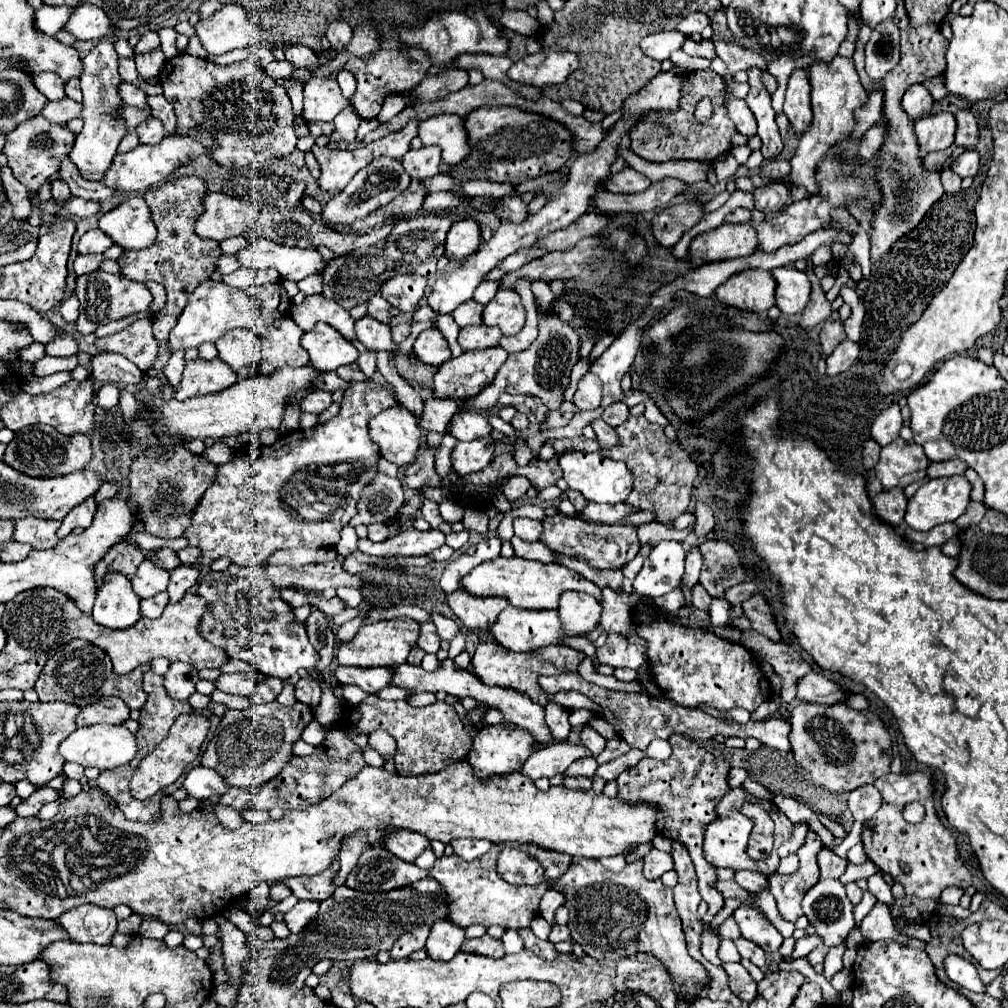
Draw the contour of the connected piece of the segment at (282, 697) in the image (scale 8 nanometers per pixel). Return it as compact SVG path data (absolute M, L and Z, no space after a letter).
M284 684L284 690L278 694L276 702L284 704L284 706L292 706L296 702L296 698L294 698L294 686L292 684Z

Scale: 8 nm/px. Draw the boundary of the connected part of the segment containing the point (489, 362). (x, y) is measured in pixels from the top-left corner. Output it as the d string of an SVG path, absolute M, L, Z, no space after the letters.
M502 346L462 352L458 358L452 358L452 360L438 366L438 370L434 374L432 394L436 398L452 398L452 400L466 400L470 396L476 396L488 382L492 382L494 374L506 362L506 358L508 358L508 352Z

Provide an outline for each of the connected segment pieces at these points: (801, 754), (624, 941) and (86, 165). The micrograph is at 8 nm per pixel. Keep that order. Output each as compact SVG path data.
M796 704L790 712L790 744L796 762L808 770L818 786L824 786L832 792L852 792L858 786L874 784L880 776L890 772L892 762L892 740L884 724L870 710L852 710L846 704Z
M574 860L558 880L566 896L566 906L570 908L568 926L572 940L578 942L586 954L596 960L620 960L636 952L650 952L668 968L676 982L676 994L686 984L688 1002L704 988L708 976L704 966L686 950L672 888L664 886L662 880L646 880L642 876L642 862L628 864L622 872L614 874L594 860Z
M102 40L88 52L88 56L82 62L84 74L80 76L80 86L84 94L84 128L76 138L76 144L70 152L70 160L76 164L76 168L82 172L86 180L102 180L104 172L112 164L112 158L116 156L120 140L128 132L124 130L124 126L120 126L120 122L108 118L108 114L112 114L112 110L116 110L116 106L120 106L122 100L118 92L118 86L122 84L122 78L118 74L118 54L110 40Z

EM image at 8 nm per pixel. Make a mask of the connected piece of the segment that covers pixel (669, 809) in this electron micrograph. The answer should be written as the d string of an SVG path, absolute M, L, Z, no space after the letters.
M672 736L670 738L672 756L668 760L654 760L654 758L642 758L634 768L624 770L618 776L618 798L624 798L628 802L652 802L660 808L660 818L656 822L658 834L682 842L690 858L696 866L698 874L698 888L702 894L702 900L708 904L708 914L702 918L704 932L702 932L702 954L708 962L722 966L722 960L718 958L718 944L720 936L712 932L710 922L712 916L724 906L724 898L714 888L714 882L718 880L716 868L704 858L704 826L708 826L712 820L716 820L716 804L728 790L728 770L730 764L724 760L716 760L710 752L706 752L696 742L684 738L684 736Z

